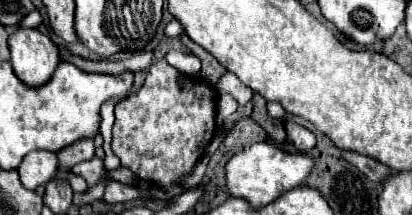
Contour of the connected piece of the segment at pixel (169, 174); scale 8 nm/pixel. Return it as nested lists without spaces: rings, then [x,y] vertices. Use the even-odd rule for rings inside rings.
[[[162,58],[150,66],[144,86],[116,104],[112,152],[142,180],[172,188],[192,172],[212,142],[216,130],[208,130],[208,120],[214,120],[216,104],[218,92],[212,84],[182,74]]]

